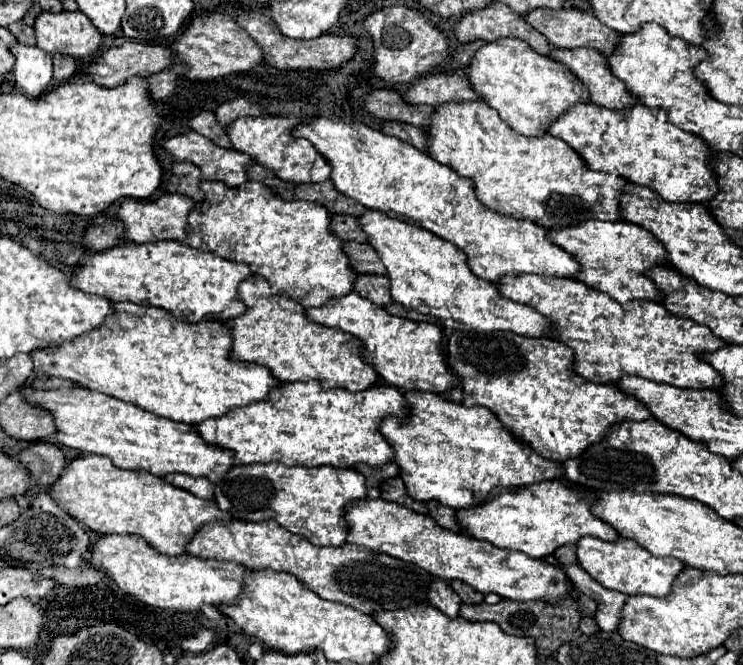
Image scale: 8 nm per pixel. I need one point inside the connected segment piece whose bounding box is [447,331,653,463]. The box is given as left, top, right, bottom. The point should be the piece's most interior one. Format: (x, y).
(529, 384)

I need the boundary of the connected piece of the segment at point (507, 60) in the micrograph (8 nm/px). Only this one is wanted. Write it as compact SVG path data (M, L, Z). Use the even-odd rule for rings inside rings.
M497 39L477 49L467 73L475 91L521 135L545 135L549 123L571 107L589 101L587 85L581 79L575 79L569 67L549 55L531 51L521 39Z

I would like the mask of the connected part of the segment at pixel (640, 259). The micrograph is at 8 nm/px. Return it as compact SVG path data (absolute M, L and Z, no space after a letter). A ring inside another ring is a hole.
M587 221L575 227L551 229L549 239L555 245L563 247L567 253L575 255L575 259L583 267L577 279L585 285L609 293L619 303L627 303L633 299L663 303L663 293L647 277L647 271L651 271L651 267L667 265L667 251L663 251L663 245L655 241L649 231L643 231L643 227L635 227L635 223L627 221Z

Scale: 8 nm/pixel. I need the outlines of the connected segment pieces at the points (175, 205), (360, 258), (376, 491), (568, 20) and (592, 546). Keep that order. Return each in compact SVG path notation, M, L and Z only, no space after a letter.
M163 193L149 201L125 199L119 207L117 217L125 223L125 235L135 243L153 243L153 241L161 241L161 239L183 241L187 237L187 215L195 209L195 205L197 203L187 195Z
M345 243L345 253L351 259L351 265L359 273L369 273L369 275L385 275L385 267L381 259L375 255L375 249L369 243Z
M397 463L379 467L379 469L377 467L369 467L369 465L355 465L355 469L365 475L365 479L367 479L367 495L371 499L381 497L381 483L383 481L399 475L399 465Z
M535 9L525 19L533 29L543 33L553 47L559 47L559 49L593 47L593 49L601 51L605 57L609 57L611 53L615 53L615 49L617 49L617 45L623 37L619 31L611 31L607 25L603 25L599 19L595 19L593 13L585 13L581 9L559 9L559 11L555 11L555 9Z
M583 537L577 543L577 561L593 579L597 579L607 589L621 591L625 595L653 595L653 597L663 597L671 593L673 581L687 567L675 557L663 557L663 559L653 557L647 549L637 545L633 539L625 537L617 541Z

